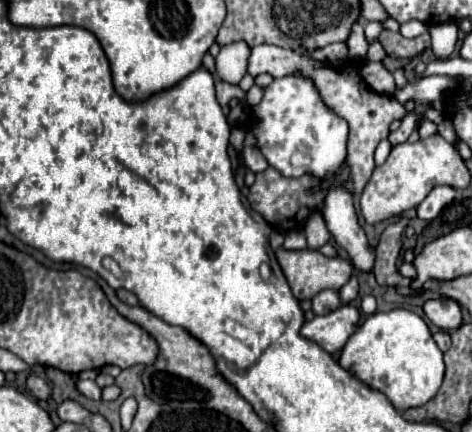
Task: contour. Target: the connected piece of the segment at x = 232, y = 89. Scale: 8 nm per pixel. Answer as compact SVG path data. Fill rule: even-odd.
M216 77L216 97L218 97L220 105L228 105L228 101L232 97L238 97L240 101L244 101L246 93L238 85L230 85L230 83L226 83L226 81L222 81L222 79Z

